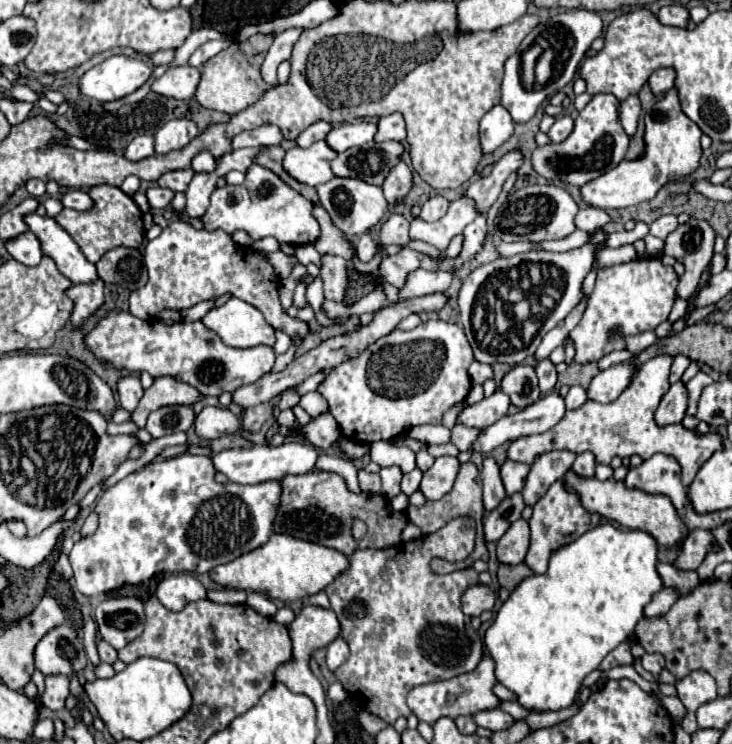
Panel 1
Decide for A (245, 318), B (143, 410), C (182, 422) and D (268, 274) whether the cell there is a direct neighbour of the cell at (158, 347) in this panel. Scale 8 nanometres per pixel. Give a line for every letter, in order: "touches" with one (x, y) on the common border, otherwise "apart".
A: touches (230, 345)
B: touches (182, 381)
C: apart
D: touches (140, 317)

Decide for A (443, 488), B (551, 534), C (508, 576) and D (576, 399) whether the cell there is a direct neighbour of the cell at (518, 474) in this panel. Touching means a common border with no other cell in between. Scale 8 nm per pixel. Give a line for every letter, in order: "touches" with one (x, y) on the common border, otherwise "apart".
A: apart
B: apart
C: apart
D: apart

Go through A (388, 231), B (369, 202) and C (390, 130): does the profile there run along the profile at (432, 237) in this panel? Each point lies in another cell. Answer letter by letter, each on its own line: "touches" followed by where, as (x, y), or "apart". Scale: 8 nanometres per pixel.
A: touches (416, 239)
B: apart
C: apart

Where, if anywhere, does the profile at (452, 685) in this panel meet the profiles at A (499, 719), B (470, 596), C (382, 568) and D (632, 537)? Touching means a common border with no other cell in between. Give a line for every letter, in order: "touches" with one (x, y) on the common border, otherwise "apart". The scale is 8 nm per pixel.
A: touches (486, 709)
B: apart
C: touches (439, 680)
D: touches (493, 666)

